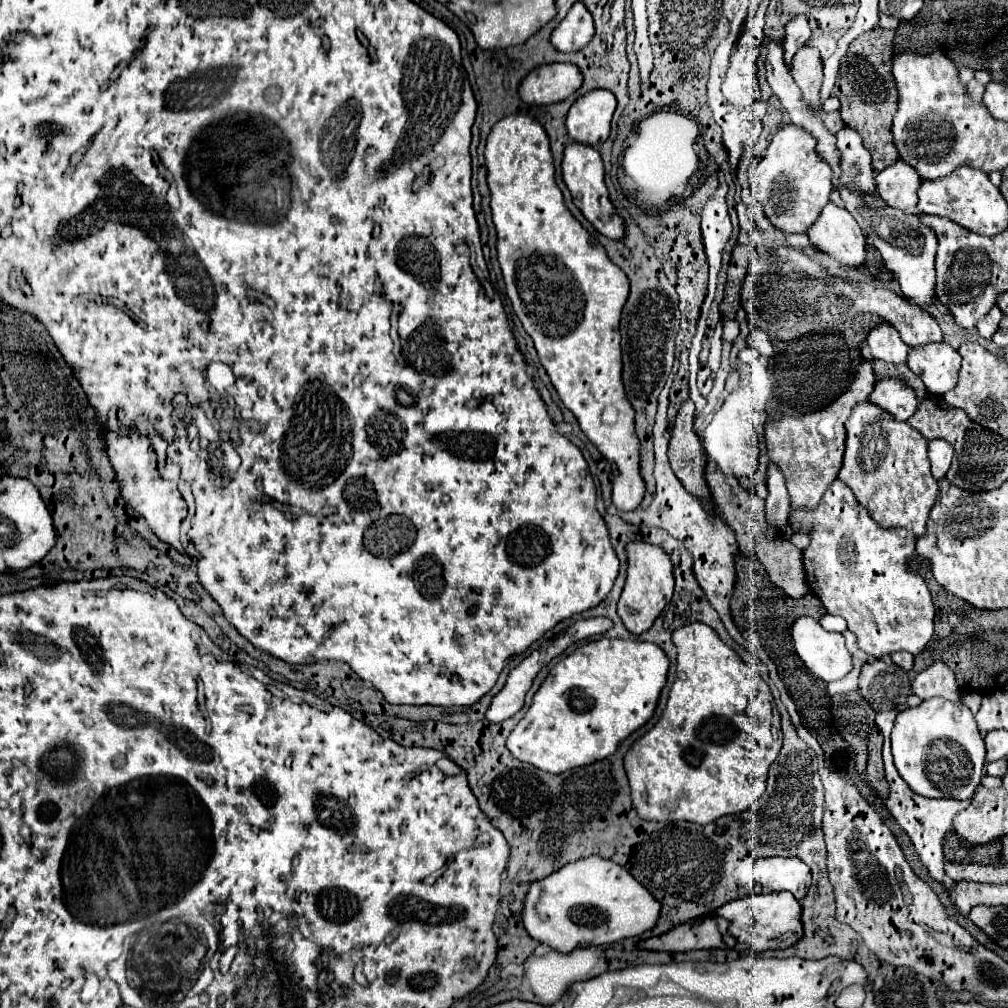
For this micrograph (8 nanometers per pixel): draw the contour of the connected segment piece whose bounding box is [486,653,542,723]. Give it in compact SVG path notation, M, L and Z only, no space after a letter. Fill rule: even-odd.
M532 653L520 665L516 665L510 671L502 691L492 697L492 703L486 711L486 719L492 723L502 723L510 719L514 713L518 713L524 705L524 695L530 689L532 679L540 671L540 667L542 667L540 653Z

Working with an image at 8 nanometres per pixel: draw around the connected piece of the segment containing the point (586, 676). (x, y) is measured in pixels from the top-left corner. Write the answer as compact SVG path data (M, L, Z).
M622 639L586 643L550 669L506 747L516 759L554 775L600 761L654 715L666 673L668 657L654 643Z

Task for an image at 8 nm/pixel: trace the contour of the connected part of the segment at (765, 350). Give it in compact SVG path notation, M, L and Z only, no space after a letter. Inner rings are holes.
M752 329L748 341L750 341L750 345L752 345L760 355L764 355L764 357L772 357L772 355L774 355L774 346L771 343L770 337L766 335L764 331Z

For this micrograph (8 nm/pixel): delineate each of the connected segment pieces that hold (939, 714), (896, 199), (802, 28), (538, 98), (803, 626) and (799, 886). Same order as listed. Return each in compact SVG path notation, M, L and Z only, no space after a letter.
M926 699L920 705L908 707L896 715L892 729L892 755L900 777L910 785L914 793L934 799L972 799L982 779L986 749L974 717L960 701L952 703L946 699Z
M898 159L896 165L890 165L884 171L876 173L878 195L896 209L910 211L916 207L916 189L920 187L920 177L912 165L904 159Z
M796 15L788 25L786 25L786 35L782 39L782 47L784 47L784 59L790 63L792 57L796 55L796 51L808 43L812 31L808 27L808 19L804 15Z
M550 63L532 69L520 83L520 99L528 105L564 101L582 85L582 73L570 63Z
M798 617L792 625L794 653L822 681L842 679L852 669L852 657L840 633L830 633L812 617Z
M768 857L754 863L756 881L772 891L790 891L798 901L804 899L810 887L810 869L800 859Z

